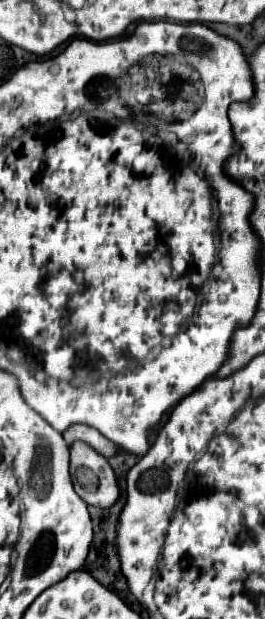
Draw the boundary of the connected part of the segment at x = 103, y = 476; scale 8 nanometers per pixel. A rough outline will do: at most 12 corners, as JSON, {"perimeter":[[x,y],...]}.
{"perimeter":[[86,443],[70,445],[70,475],[88,505],[120,495],[110,463]]}

